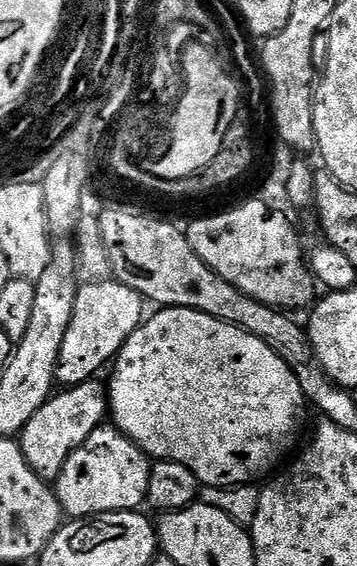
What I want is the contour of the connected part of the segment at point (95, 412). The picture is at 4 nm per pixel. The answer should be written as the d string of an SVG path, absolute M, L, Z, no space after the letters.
M89 381L79 383L77 387L69 387L53 394L51 399L47 399L26 421L26 425L20 430L18 442L30 469L38 473L38 477L45 481L55 481L60 475L60 471L66 465L70 453L78 449L105 422L109 414L108 392L103 382Z

